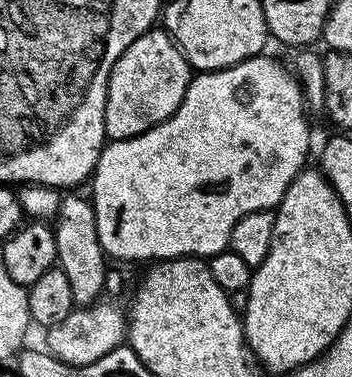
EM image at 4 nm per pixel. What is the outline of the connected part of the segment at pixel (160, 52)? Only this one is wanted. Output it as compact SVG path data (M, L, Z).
M152 30L137 38L123 51L107 79L105 130L108 137L128 140L168 120L181 106L192 79L191 65L166 31Z

